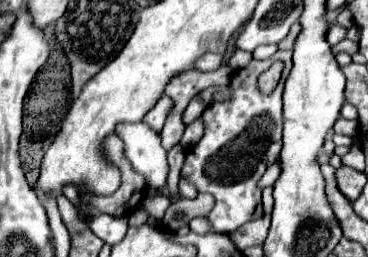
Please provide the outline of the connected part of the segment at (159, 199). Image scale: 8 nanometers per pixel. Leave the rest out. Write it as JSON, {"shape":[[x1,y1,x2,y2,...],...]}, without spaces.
{"shape":[[147,194,143,200,141,200,141,210,145,210,149,216,153,216,155,220,161,220,163,218,163,214,165,214,165,210,167,210,167,206,171,204,171,200,169,200,169,196,151,196,151,194]]}

